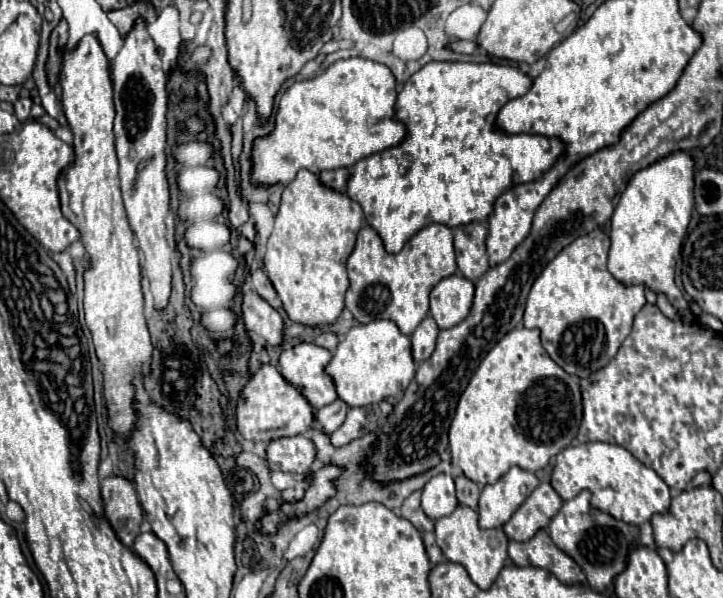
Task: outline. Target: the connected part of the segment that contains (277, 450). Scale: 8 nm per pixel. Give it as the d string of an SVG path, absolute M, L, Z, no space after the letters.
M304 436L278 438L268 444L268 468L272 472L304 474L316 460L314 442Z

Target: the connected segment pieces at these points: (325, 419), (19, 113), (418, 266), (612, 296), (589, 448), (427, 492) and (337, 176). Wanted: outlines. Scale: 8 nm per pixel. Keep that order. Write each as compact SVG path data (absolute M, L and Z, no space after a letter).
M334 400L332 404L314 412L314 420L324 434L332 434L334 430L338 430L342 426L342 422L346 418L344 416L344 406L346 404L342 400Z
M18 98L14 102L14 110L16 110L16 118L20 122L26 122L30 118L30 106L32 106L32 100L30 98Z
M430 224L412 236L402 252L388 254L380 236L364 226L358 232L356 246L348 256L350 288L346 292L346 308L352 316L368 324L372 320L392 320L402 334L410 336L428 316L428 294L442 280L456 272L456 256L452 246L452 230L444 224Z
M594 230L574 240L536 278L528 294L524 326L538 328L548 356L568 374L588 378L604 368L632 330L634 316L646 304L644 288L626 288L606 270L610 238Z
M592 442L592 444L572 444L556 456L556 466L550 480L552 488L562 500L570 500L582 490L592 492L592 508L614 516L632 526L642 526L650 522L654 514L666 514L670 508L668 484L640 460L636 460L626 448Z
M438 474L422 490L422 510L430 520L448 516L458 506L454 496L454 480L448 474Z
M338 168L338 170L326 170L318 174L320 182L336 192L346 192L346 180L348 180L348 170L346 168Z

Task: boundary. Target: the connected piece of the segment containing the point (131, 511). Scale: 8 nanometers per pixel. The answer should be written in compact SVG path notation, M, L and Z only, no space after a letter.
M108 476L102 480L102 500L108 522L114 526L118 538L130 548L144 520L134 484L124 476Z

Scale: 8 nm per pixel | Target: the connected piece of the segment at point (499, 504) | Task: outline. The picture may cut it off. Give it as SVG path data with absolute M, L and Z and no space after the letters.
M514 466L496 484L484 486L478 502L480 528L502 528L538 484L536 474Z

